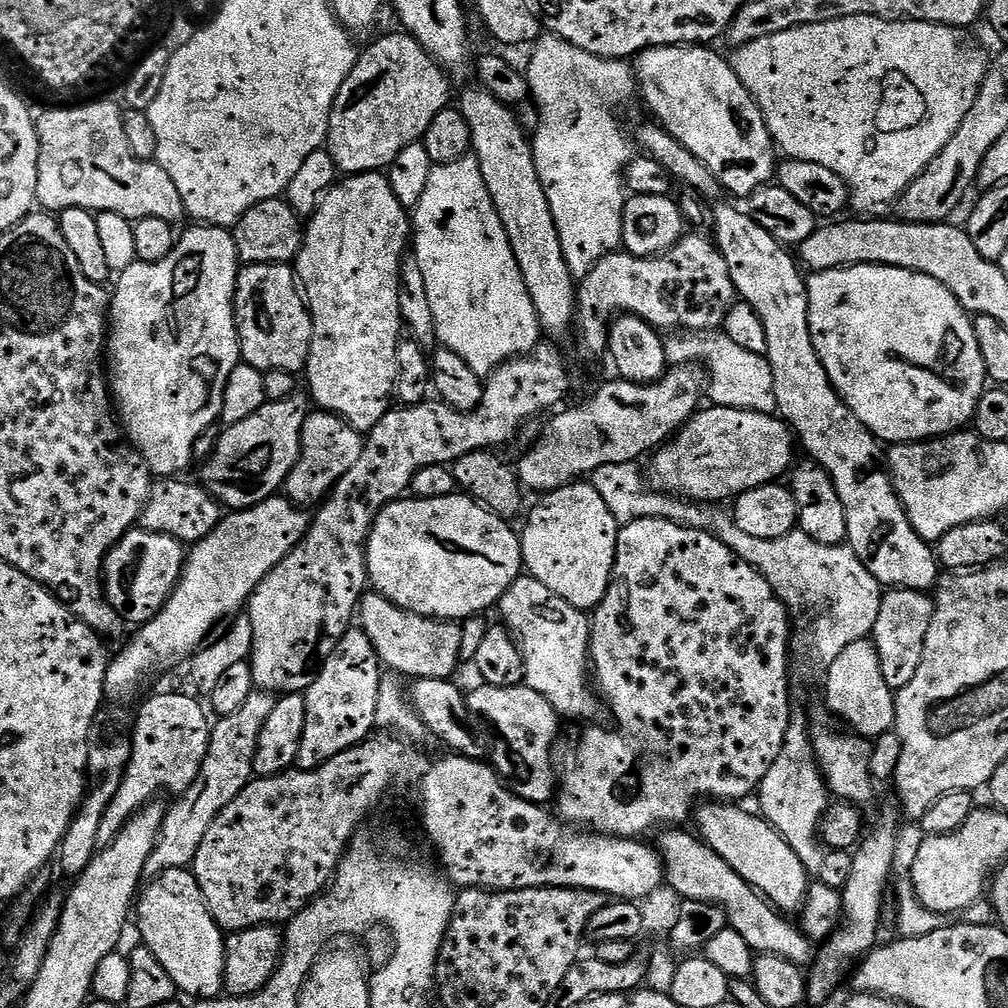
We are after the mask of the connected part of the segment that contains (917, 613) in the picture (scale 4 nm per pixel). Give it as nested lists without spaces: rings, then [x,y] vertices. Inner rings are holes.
[[[905,588],[884,592],[882,606],[878,610],[878,622],[874,622],[870,639],[878,650],[878,662],[882,662],[882,678],[886,678],[886,686],[894,690],[902,689],[910,682],[910,678],[914,678],[914,674],[918,674],[918,662],[922,662],[922,650],[935,609],[936,601],[927,592]]]

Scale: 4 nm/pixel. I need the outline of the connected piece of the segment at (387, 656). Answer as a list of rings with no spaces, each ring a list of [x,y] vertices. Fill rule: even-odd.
[[[372,590],[360,597],[358,624],[370,638],[381,665],[385,669],[393,668],[394,671],[401,672],[396,673],[401,677],[447,680],[455,677],[456,667],[461,667],[462,630],[459,623],[431,620],[413,612],[404,612]]]

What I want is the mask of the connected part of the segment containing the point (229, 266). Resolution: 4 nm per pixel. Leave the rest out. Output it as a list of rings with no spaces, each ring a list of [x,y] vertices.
[[[192,226],[188,233],[181,235],[177,239],[176,244],[170,250],[170,254],[166,254],[166,258],[162,258],[158,262],[142,262],[137,260],[135,264],[131,264],[127,270],[119,273],[115,277],[116,280],[116,292],[111,293],[110,296],[110,319],[106,329],[106,375],[108,377],[108,386],[110,389],[110,395],[112,403],[114,405],[114,411],[119,419],[121,429],[126,437],[127,443],[131,444],[137,452],[142,454],[142,458],[148,463],[148,469],[151,470],[153,477],[156,478],[176,478],[188,468],[188,463],[193,463],[194,457],[192,451],[194,450],[195,443],[204,431],[206,431],[212,425],[215,425],[220,420],[220,411],[222,410],[222,394],[226,394],[226,382],[230,378],[230,374],[234,370],[236,364],[241,363],[242,357],[240,354],[240,335],[236,333],[236,278],[240,275],[240,269],[242,267],[242,261],[240,255],[236,252],[236,237],[229,229],[226,228],[214,228],[211,226]]]

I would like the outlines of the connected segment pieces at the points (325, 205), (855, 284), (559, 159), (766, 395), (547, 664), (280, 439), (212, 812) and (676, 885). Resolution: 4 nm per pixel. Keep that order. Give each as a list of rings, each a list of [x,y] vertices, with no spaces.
[[[377,172],[358,173],[349,175],[333,184],[332,189],[324,195],[324,200],[318,206],[318,210],[307,221],[304,228],[304,244],[294,261],[296,279],[306,297],[309,312],[312,313],[312,345],[308,351],[306,365],[306,377],[308,376],[308,388],[312,391],[310,400],[317,409],[332,412],[340,416],[352,428],[357,428],[362,434],[372,431],[374,426],[388,413],[390,401],[396,390],[396,371],[398,370],[398,342],[402,339],[402,321],[400,307],[398,306],[398,290],[400,289],[400,265],[406,259],[406,253],[410,248],[410,237],[414,229],[410,223],[409,209],[404,208],[398,198],[394,198],[394,190],[390,190],[390,182],[387,175]]]
[[[856,264],[853,268],[813,272],[807,277],[806,283],[808,285],[810,338],[814,342],[814,350],[830,378],[832,389],[844,399],[844,405],[872,431],[877,440],[888,446],[914,444],[921,440],[935,440],[941,436],[950,436],[953,432],[967,429],[973,423],[978,402],[986,391],[982,350],[978,350],[978,338],[974,338],[973,317],[965,312],[958,298],[954,298],[954,294],[950,294],[950,290],[942,286],[942,282],[921,272],[905,268],[881,264]]]
[[[551,34],[541,35],[532,50],[526,67],[528,91],[531,103],[536,103],[540,111],[536,136],[534,132],[530,140],[534,166],[538,170],[542,190],[546,190],[546,202],[552,204],[554,226],[558,226],[558,242],[562,242],[566,266],[570,266],[570,274],[574,278],[583,278],[590,274],[590,270],[594,270],[602,257],[617,251],[624,239],[624,169],[634,159],[634,144],[629,133],[628,136],[624,133],[616,117],[616,108],[622,107],[632,95],[637,95],[638,81],[633,65],[628,60],[603,60]]]
[[[723,330],[710,332],[673,333],[664,341],[667,362],[671,367],[695,363],[702,365],[708,375],[707,393],[715,407],[750,409],[752,412],[773,415],[776,399],[773,392],[773,371],[765,357],[737,346]]]
[[[522,574],[506,590],[500,599],[498,613],[502,619],[503,627],[507,628],[520,645],[520,653],[524,659],[524,684],[533,688],[561,717],[573,716],[576,720],[592,722],[596,715],[602,712],[602,700],[597,689],[590,683],[590,653],[588,650],[588,637],[590,635],[590,620],[581,609],[570,606],[562,598],[554,594],[547,586],[542,586],[532,576]]]
[[[302,396],[266,403],[246,422],[227,425],[221,431],[211,456],[199,465],[198,480],[225,509],[252,508],[283,489],[300,457],[302,426],[310,414],[309,401]]]
[[[254,690],[246,703],[234,714],[219,717],[211,725],[212,741],[206,750],[206,758],[202,762],[202,770],[198,778],[175,801],[173,808],[164,813],[164,829],[160,831],[158,842],[146,858],[145,877],[155,878],[166,870],[188,868],[198,854],[198,846],[202,846],[202,838],[206,838],[206,830],[214,826],[214,818],[242,794],[242,790],[253,779],[254,754],[258,746],[258,734],[262,726],[266,726],[266,718],[270,718],[270,710],[274,710],[277,697],[270,692]]]
[[[664,830],[659,833],[658,853],[664,864],[667,887],[672,887],[680,895],[681,901],[693,900],[721,908],[727,927],[740,934],[753,953],[777,956],[791,964],[811,965],[814,959],[813,941],[793,921],[793,925],[788,921],[791,919],[781,915],[759,892],[753,890],[699,835],[692,833],[691,836],[688,832],[680,831],[684,830]]]

